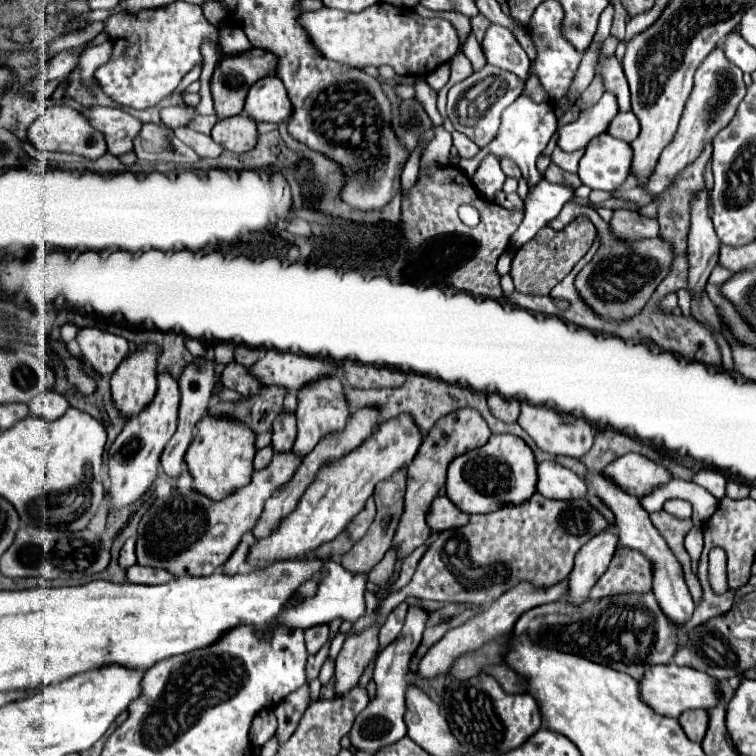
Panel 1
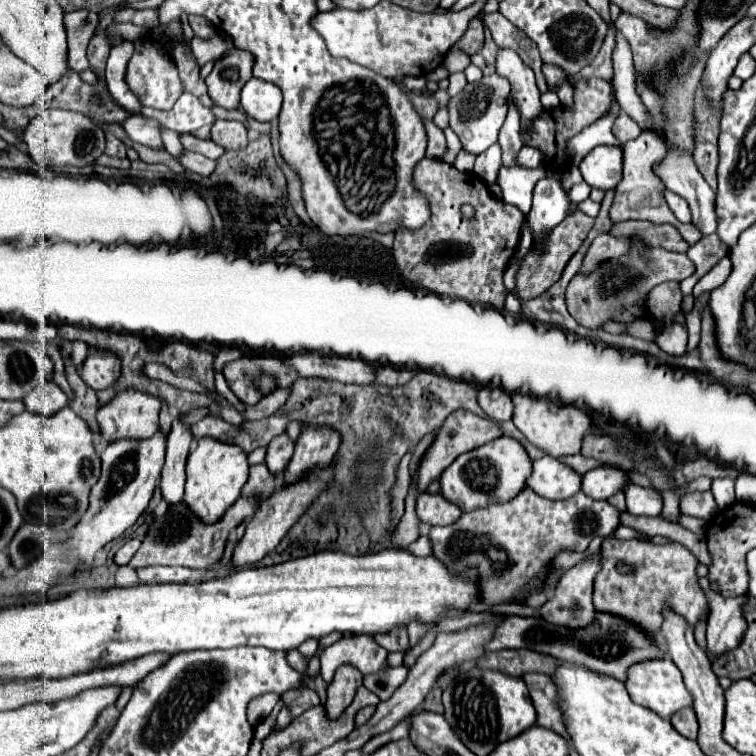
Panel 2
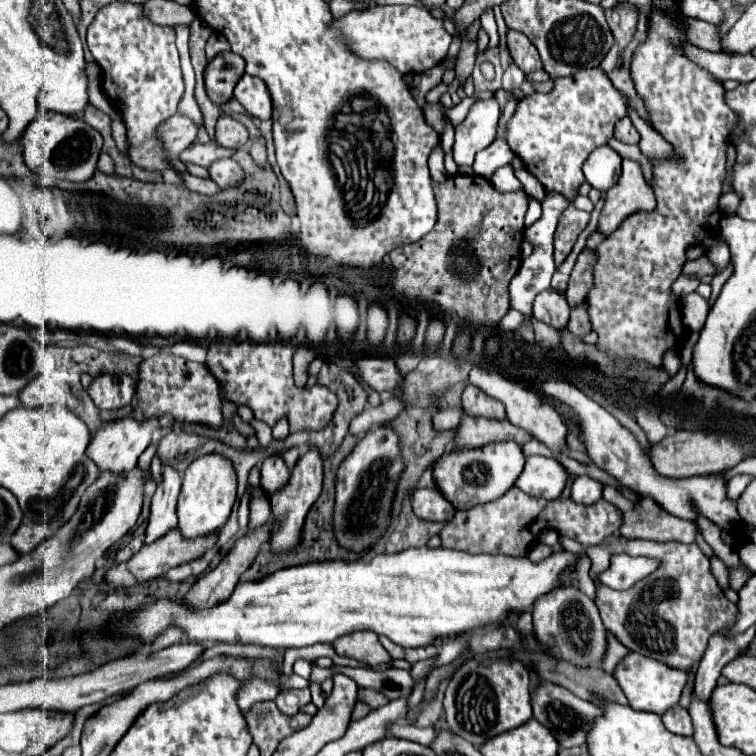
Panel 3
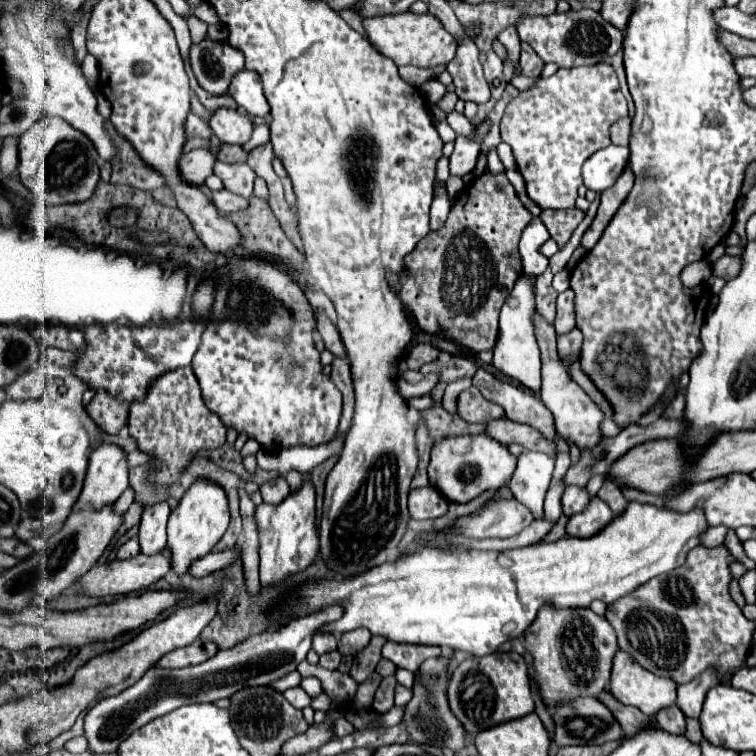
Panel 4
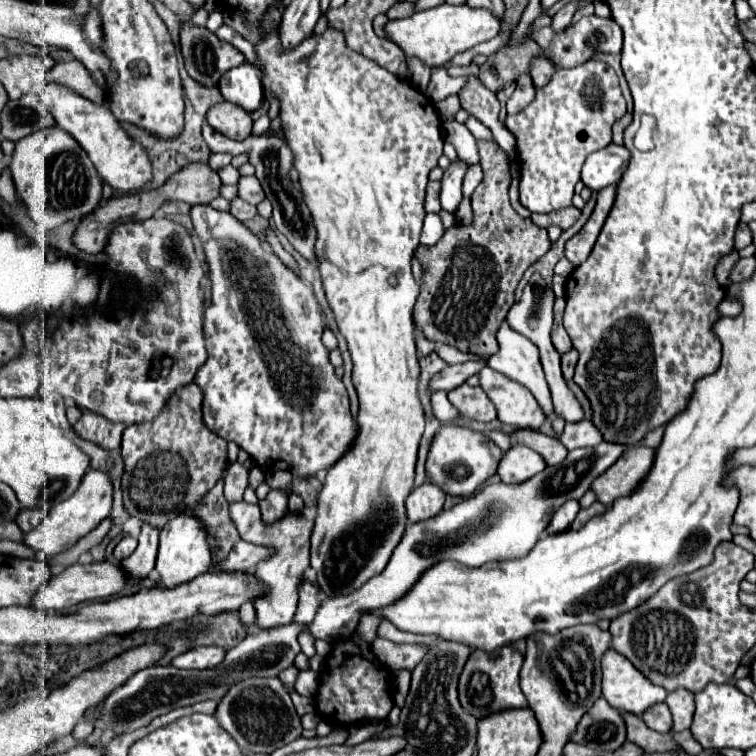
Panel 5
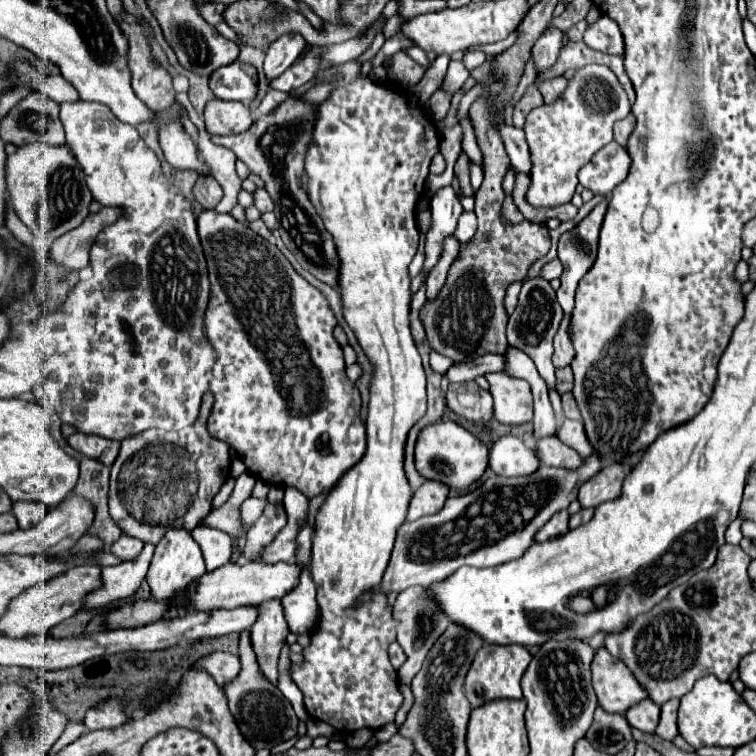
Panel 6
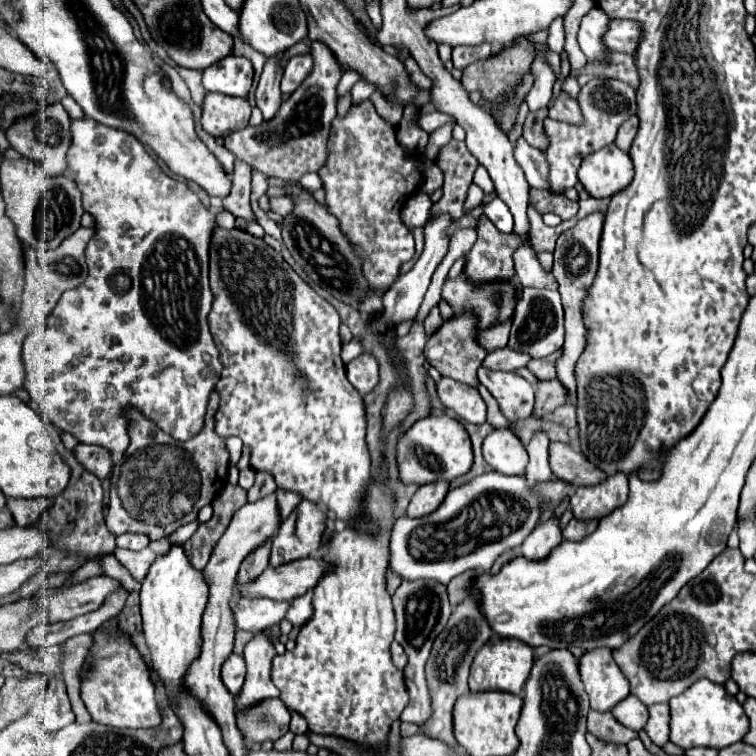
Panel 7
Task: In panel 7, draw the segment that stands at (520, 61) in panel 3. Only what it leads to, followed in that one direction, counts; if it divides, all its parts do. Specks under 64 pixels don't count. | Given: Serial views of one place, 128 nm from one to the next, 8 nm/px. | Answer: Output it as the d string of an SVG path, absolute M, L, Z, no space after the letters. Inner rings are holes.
M560 90L560 94L556 96L554 104L550 106L548 116L552 116L552 120L564 120L564 122L576 124L576 120L580 120L578 102L576 102L568 92Z

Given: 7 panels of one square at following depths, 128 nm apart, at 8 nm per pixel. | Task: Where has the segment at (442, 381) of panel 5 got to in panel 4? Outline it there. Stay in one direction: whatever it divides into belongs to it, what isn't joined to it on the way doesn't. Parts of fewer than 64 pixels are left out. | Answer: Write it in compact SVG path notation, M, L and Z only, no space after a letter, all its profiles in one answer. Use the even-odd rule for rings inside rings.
M402 370L394 384L398 388L398 392L404 396L404 398L412 398L412 396L424 396L428 394L436 382L440 378L436 374L420 374L420 372L414 372L414 370Z

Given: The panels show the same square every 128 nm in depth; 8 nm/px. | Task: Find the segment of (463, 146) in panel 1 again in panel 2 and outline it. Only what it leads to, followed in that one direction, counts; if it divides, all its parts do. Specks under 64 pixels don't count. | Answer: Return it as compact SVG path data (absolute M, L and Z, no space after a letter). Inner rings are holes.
M460 150L458 156L456 156L456 164L454 164L454 166L456 166L460 172L470 172L472 166L474 166L474 160L476 160L476 156L472 156L470 152Z

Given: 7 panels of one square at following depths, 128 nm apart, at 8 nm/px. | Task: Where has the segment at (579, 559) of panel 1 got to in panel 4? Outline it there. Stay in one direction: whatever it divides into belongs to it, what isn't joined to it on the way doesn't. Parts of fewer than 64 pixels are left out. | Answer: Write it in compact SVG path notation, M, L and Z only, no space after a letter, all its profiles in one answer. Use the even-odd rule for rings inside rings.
M552 604L540 608L536 620L530 624L530 632L524 634L524 646L534 656L534 682L548 708L578 696L598 696L608 686L612 658L618 652L616 634L604 616L598 616L590 608L552 608Z

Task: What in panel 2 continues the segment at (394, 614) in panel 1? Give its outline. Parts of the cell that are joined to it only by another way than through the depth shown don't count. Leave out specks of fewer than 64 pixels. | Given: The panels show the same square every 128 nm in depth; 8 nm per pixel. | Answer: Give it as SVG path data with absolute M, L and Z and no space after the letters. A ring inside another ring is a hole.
M386 632L386 634L376 634L374 640L386 648L388 652L398 652L408 648L408 632Z

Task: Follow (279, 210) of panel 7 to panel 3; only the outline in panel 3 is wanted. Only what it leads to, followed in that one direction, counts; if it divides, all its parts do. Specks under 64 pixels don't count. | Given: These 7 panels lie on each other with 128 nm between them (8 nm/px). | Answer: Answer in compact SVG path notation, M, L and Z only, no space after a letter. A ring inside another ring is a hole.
M222 158L222 160L216 160L210 164L208 172L210 172L210 178L220 186L220 188L226 188L226 186L234 186L238 184L242 178L244 178L244 172L240 172L242 168L230 160L230 158Z

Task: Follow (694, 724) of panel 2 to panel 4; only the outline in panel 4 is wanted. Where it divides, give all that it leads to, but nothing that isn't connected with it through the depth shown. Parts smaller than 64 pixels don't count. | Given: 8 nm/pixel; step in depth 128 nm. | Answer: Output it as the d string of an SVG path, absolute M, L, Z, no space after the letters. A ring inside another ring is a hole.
M676 704L668 706L668 708L662 708L656 714L656 722L662 730L666 730L670 734L684 734L686 732L686 718L680 712L680 708L676 708Z

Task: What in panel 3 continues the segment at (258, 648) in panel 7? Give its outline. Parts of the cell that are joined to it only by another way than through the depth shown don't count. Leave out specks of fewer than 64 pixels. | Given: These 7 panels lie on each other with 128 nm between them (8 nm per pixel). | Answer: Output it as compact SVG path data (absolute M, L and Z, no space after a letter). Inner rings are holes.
M308 448L308 452L304 456L300 456L298 462L296 462L296 466L292 468L288 484L284 488L276 490L270 496L272 512L274 512L276 520L278 520L278 528L276 528L276 532L272 536L272 544L270 544L274 552L286 552L292 546L296 546L296 540L300 538L300 528L304 524L304 518L306 518L310 506L320 496L322 474L324 474L324 468L322 468L322 456L320 456L320 452L316 452L316 448Z

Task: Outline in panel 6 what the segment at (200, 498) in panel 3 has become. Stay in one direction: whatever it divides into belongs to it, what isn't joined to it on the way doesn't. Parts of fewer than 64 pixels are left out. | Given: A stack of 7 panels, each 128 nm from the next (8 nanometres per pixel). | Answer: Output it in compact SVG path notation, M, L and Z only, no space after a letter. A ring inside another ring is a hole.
M172 528L172 532L166 532L162 540L156 544L156 552L148 570L148 584L152 598L156 600L170 600L170 596L176 596L176 592L184 590L194 578L200 578L206 574L206 564L200 546L194 542L190 532L184 532L184 528Z

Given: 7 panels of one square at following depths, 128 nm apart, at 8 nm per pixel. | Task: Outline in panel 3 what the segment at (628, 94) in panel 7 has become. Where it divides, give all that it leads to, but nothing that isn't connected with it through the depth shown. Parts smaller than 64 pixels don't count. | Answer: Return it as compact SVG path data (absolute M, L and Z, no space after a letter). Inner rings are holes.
M590 68L584 72L576 72L576 76L556 80L556 86L550 94L538 92L528 98L522 98L514 118L508 124L508 146L516 156L524 160L526 170L534 174L546 190L556 190L566 198L574 200L578 186L584 182L584 160L590 156L594 148L606 144L606 140L612 136L616 120L620 120L622 116L626 116L626 106L620 92L612 86L610 78L600 68Z

